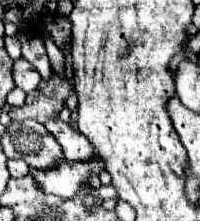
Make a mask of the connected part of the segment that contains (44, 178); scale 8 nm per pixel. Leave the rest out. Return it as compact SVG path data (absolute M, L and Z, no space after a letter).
M95 154L85 162L61 162L55 168L38 170L30 168L29 172L35 180L35 186L45 194L61 196L63 200L73 198L83 186L89 186L95 176L105 170L105 162Z

